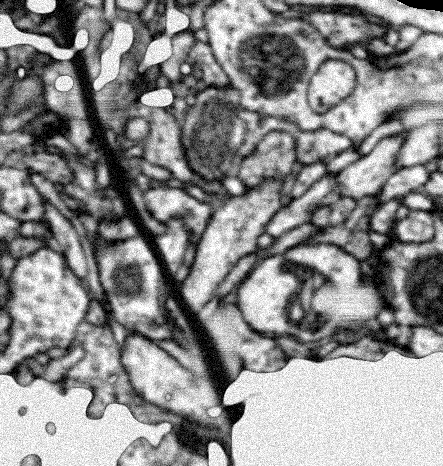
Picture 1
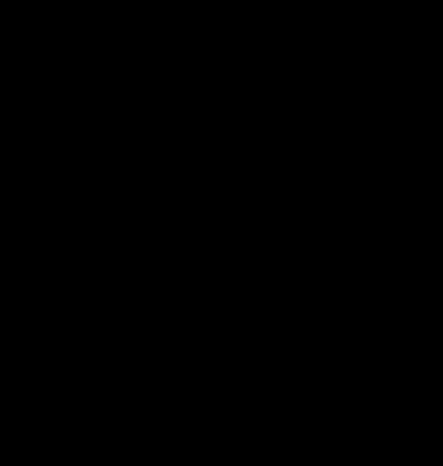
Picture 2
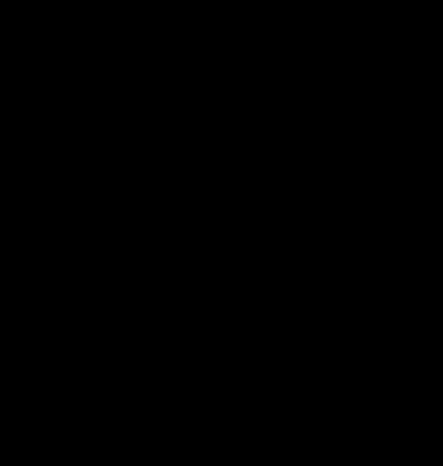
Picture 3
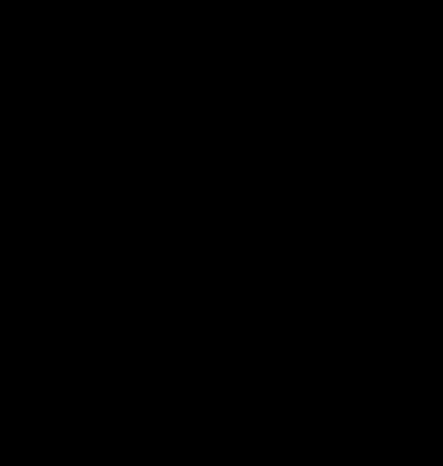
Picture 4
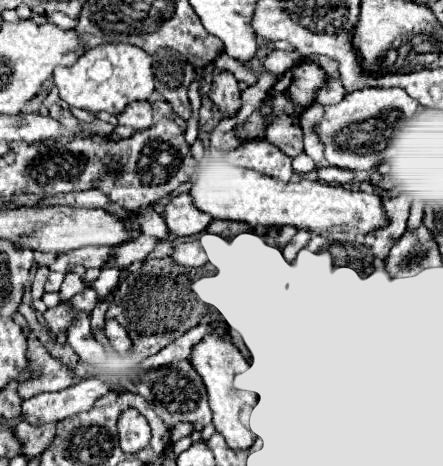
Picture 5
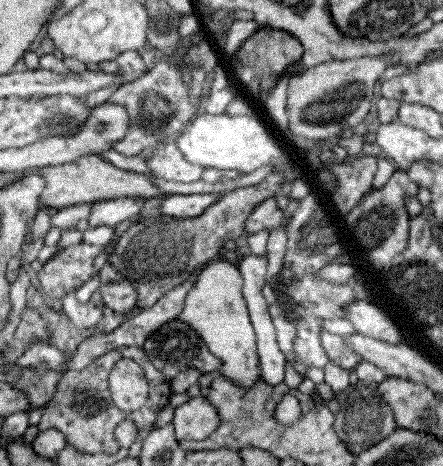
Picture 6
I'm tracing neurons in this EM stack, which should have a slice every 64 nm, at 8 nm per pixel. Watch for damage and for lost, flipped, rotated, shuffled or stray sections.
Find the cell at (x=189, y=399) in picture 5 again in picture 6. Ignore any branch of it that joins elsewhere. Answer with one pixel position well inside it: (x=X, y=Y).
(x=173, y=349)

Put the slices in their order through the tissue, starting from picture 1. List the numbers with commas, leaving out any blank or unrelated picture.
1, 6, 5

